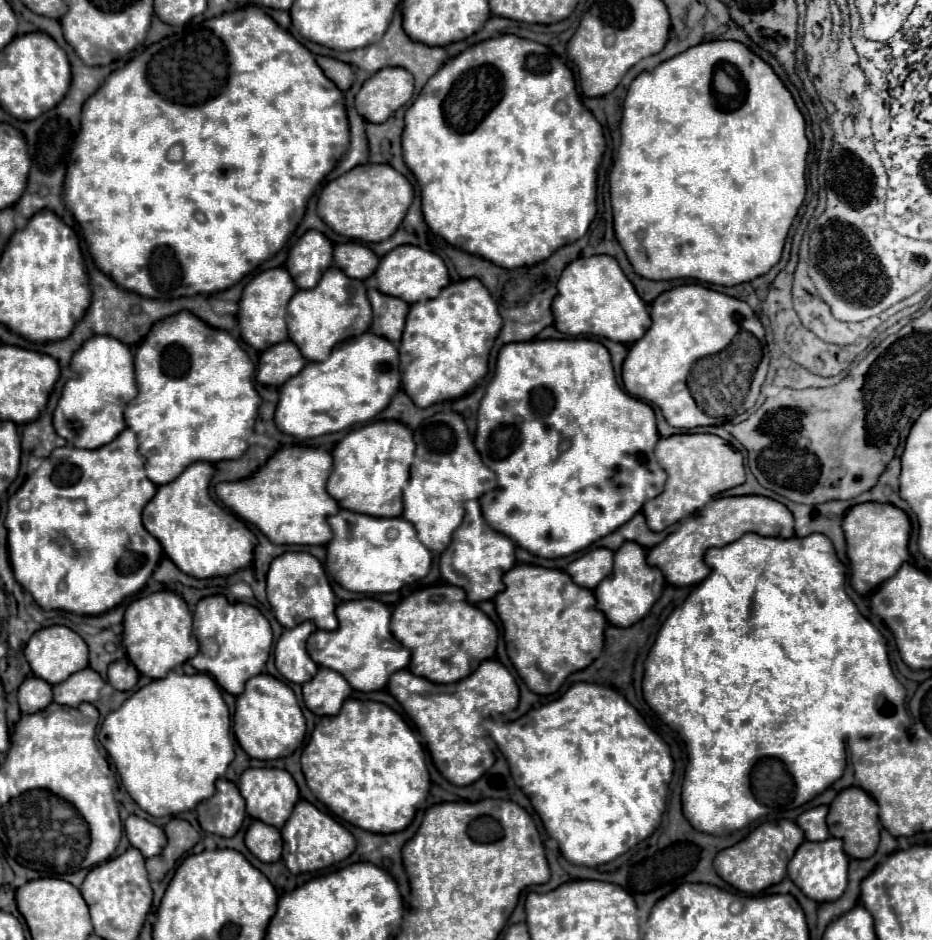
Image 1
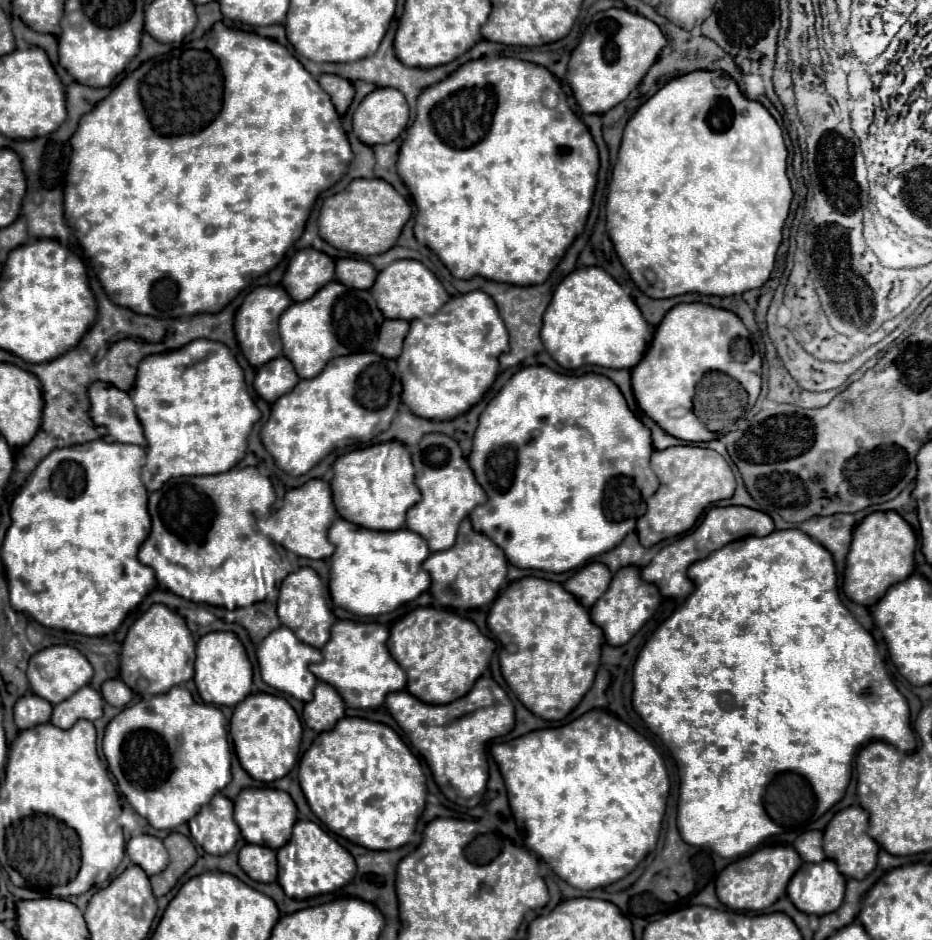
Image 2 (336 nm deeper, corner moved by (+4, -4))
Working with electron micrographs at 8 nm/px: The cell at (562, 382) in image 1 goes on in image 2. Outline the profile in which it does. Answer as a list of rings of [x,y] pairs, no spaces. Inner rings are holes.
[[[544,365],[518,371],[482,411],[472,453],[468,463],[478,483],[482,483],[482,489],[484,485],[490,487],[490,471],[502,481],[502,477],[506,477],[502,473],[506,465],[504,459],[514,459],[512,481],[498,485],[506,489],[484,489],[488,501],[470,513],[470,521],[474,531],[486,533],[486,537],[506,553],[506,559],[520,569],[564,573],[614,549],[626,533],[636,529],[636,521],[646,513],[646,499],[658,489],[658,477],[650,469],[650,431],[628,409],[620,389],[608,377],[596,373],[580,377],[560,375]]]

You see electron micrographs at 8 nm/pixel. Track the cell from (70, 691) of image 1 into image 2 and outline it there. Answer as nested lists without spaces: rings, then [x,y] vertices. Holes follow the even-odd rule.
[[[86,685],[80,691],[76,691],[70,699],[54,705],[50,723],[60,729],[70,729],[70,725],[74,725],[74,721],[100,719],[102,703],[104,703],[102,695],[98,691],[94,691],[90,685]]]

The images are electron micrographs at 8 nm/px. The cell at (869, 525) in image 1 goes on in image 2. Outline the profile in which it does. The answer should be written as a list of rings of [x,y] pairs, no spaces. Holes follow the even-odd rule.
[[[876,511],[864,517],[854,531],[850,553],[846,557],[842,583],[846,597],[866,607],[876,605],[890,585],[896,585],[914,573],[914,549],[916,535],[896,511]]]

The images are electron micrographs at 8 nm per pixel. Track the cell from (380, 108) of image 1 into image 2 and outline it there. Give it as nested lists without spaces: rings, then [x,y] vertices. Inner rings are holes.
[[[382,87],[372,91],[354,111],[354,135],[364,145],[394,141],[408,125],[408,103],[398,89]]]

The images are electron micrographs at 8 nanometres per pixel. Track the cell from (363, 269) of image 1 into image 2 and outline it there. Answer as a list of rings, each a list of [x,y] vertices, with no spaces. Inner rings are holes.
[[[338,259],[336,261],[336,279],[352,289],[370,289],[376,281],[378,271],[362,259]]]

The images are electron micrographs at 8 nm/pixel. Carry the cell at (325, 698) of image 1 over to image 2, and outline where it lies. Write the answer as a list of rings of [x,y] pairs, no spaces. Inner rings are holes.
[[[318,683],[314,699],[304,707],[304,721],[310,729],[322,733],[330,731],[344,717],[344,701],[338,691],[328,683]]]

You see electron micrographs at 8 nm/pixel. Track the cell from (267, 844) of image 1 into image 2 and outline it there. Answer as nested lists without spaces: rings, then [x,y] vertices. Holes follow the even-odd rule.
[[[244,845],[238,857],[240,867],[246,875],[260,883],[274,883],[278,865],[276,865],[276,851],[260,845]]]

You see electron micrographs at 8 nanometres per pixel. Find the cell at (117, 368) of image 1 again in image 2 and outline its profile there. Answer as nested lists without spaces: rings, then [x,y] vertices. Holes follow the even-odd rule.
[[[94,383],[90,389],[90,417],[96,425],[106,425],[106,441],[120,441],[120,443],[140,443],[144,445],[144,433],[142,425],[136,419],[134,403],[128,397],[128,393],[104,385],[104,383]]]

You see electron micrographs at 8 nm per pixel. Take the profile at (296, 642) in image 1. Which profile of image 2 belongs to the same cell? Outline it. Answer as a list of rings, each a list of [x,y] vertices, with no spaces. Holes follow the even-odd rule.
[[[278,627],[274,629],[268,637],[264,637],[256,649],[256,659],[258,659],[258,667],[260,667],[260,675],[262,681],[266,685],[270,685],[276,691],[288,693],[298,701],[310,701],[312,693],[314,693],[314,685],[318,683],[318,679],[310,673],[310,663],[318,663],[322,661],[322,653],[316,647],[310,647],[302,641],[296,639],[296,635],[286,629],[286,627]]]

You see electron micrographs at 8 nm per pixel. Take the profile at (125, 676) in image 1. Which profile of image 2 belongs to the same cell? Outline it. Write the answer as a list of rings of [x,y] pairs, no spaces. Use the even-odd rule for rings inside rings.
[[[108,679],[102,685],[102,697],[104,697],[106,703],[110,703],[114,707],[124,707],[132,699],[132,691],[130,691],[130,687],[124,681]]]

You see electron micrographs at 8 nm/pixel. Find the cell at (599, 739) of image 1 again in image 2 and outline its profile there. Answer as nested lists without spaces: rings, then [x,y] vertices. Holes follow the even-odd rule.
[[[592,709],[568,725],[532,731],[520,739],[516,739],[512,743],[492,745],[490,751],[492,751],[492,757],[498,763],[500,773],[504,777],[512,815],[514,815],[514,819],[525,838],[524,846],[530,851],[534,851],[536,855],[540,855],[560,879],[564,879],[568,885],[572,885],[576,889],[590,891],[590,889],[612,885],[616,881],[620,881],[622,877],[626,877],[656,847],[656,841],[660,835],[660,825],[662,825],[662,817],[664,817],[664,809],[666,809],[666,797],[668,797],[670,781],[668,781],[668,771],[666,771],[664,761],[658,755],[658,751],[648,743],[648,739],[638,735],[632,727],[628,727],[624,721],[620,721],[616,715],[612,715],[604,709]]]

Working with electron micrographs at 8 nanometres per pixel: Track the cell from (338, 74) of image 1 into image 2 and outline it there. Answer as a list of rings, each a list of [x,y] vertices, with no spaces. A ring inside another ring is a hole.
[[[320,75],[318,83],[332,97],[332,103],[340,115],[344,115],[354,99],[354,85],[338,75]]]

